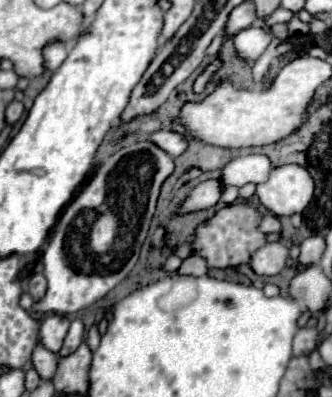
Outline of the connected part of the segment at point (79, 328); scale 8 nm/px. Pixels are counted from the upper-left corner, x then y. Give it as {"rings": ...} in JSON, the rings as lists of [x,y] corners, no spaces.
{"rings":[[[74,320],[72,324],[70,324],[70,330],[68,330],[68,334],[66,334],[66,338],[64,338],[64,346],[62,346],[62,350],[60,350],[60,356],[68,356],[68,354],[72,354],[82,342],[84,342],[84,324],[82,324],[82,320]]]}

